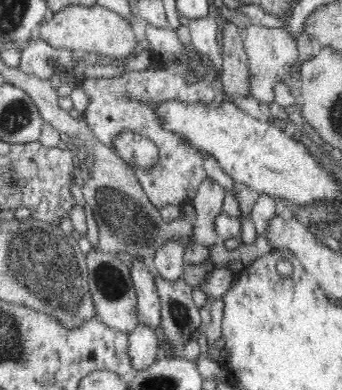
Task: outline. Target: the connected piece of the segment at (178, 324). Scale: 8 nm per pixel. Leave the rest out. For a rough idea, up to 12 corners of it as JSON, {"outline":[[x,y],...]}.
{"outline":[[155,273],[166,339],[188,344],[201,325],[192,288]]}

